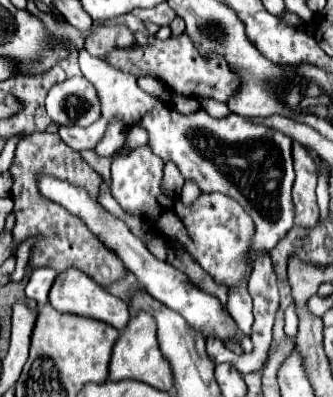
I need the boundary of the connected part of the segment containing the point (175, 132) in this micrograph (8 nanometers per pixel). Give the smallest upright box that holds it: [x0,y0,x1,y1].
[60,49,294,277]

